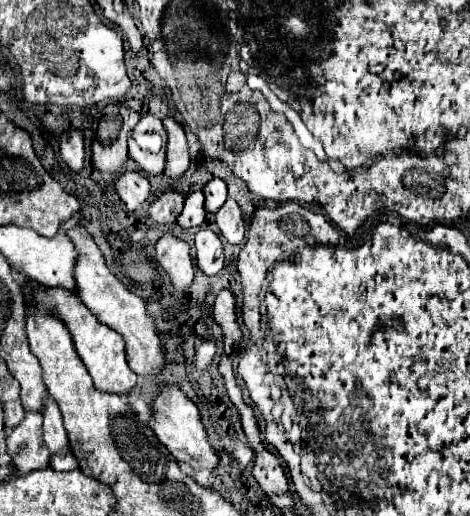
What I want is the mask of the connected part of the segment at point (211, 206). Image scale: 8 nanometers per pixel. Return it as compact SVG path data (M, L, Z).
M214 178L210 180L206 186L204 186L204 196L206 196L206 202L204 202L204 208L206 212L218 212L222 208L222 204L226 202L226 182L220 180L220 178Z

